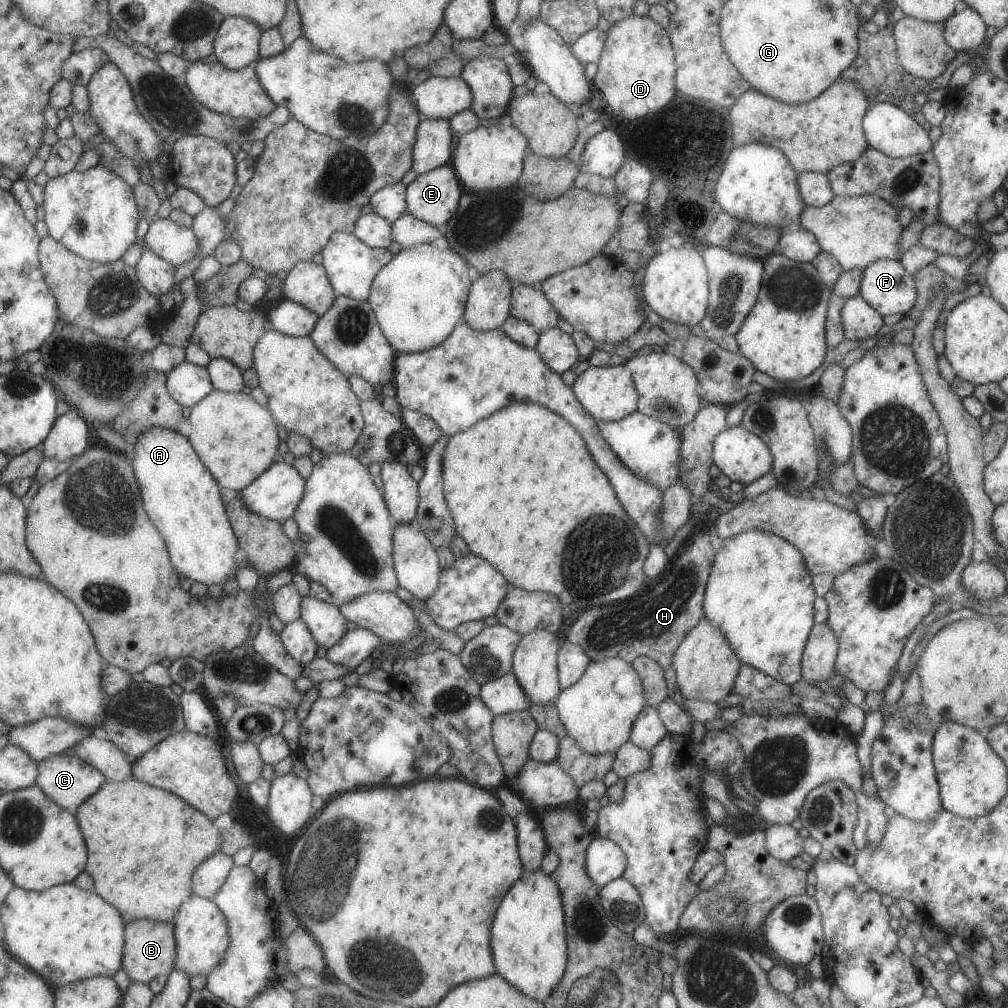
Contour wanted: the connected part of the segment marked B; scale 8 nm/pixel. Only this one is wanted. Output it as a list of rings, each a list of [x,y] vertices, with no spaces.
[[[138,919],[125,923],[125,945],[123,948],[123,961],[121,968],[126,971],[131,981],[149,984],[160,975],[169,975],[176,970],[176,939],[172,922],[151,921]]]

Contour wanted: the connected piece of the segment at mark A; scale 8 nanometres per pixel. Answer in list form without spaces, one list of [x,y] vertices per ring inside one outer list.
[[[150,427],[137,436],[132,456],[131,464],[144,498],[144,508],[160,530],[179,576],[183,574],[206,586],[221,585],[230,575],[236,577],[242,567],[234,560],[239,540],[220,497],[219,482],[204,466],[189,438],[175,430]]]

